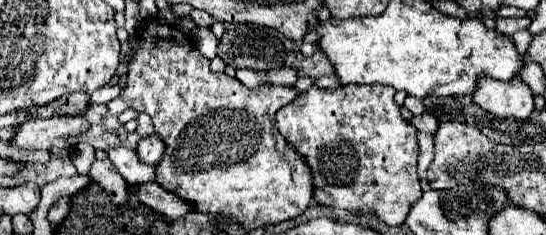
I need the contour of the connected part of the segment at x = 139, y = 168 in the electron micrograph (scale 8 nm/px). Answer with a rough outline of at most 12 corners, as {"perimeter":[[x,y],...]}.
{"perimeter":[[108,149],[130,185],[156,181],[156,165],[142,163],[132,149]]}

